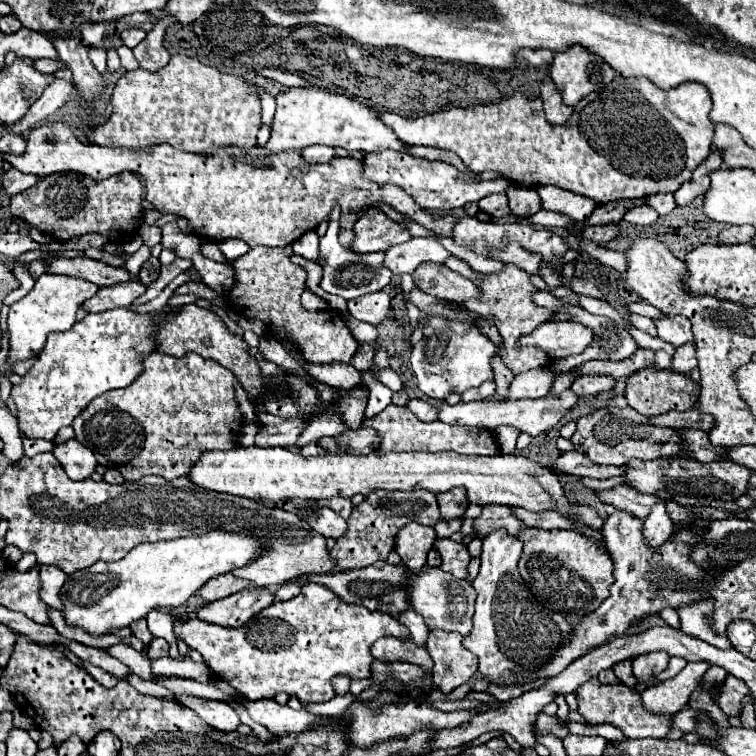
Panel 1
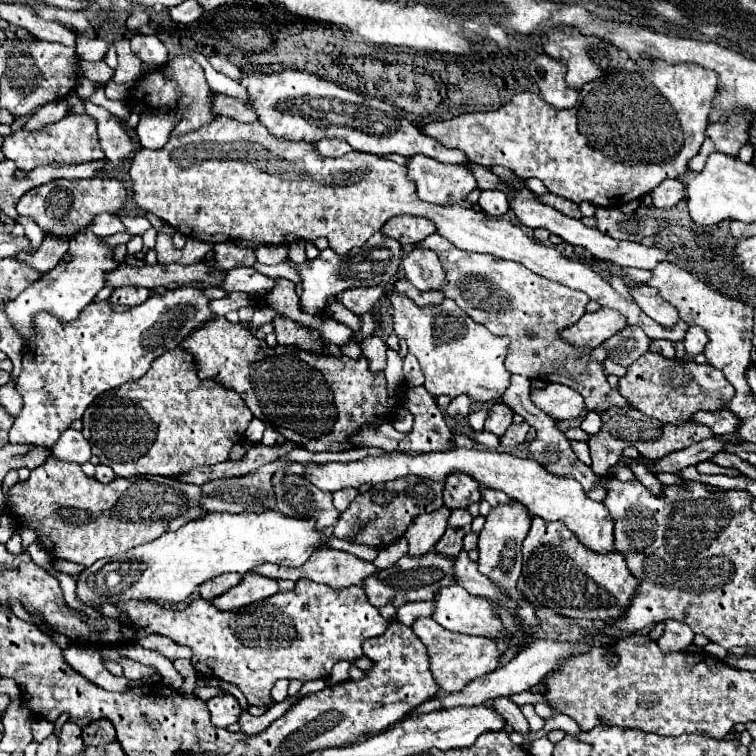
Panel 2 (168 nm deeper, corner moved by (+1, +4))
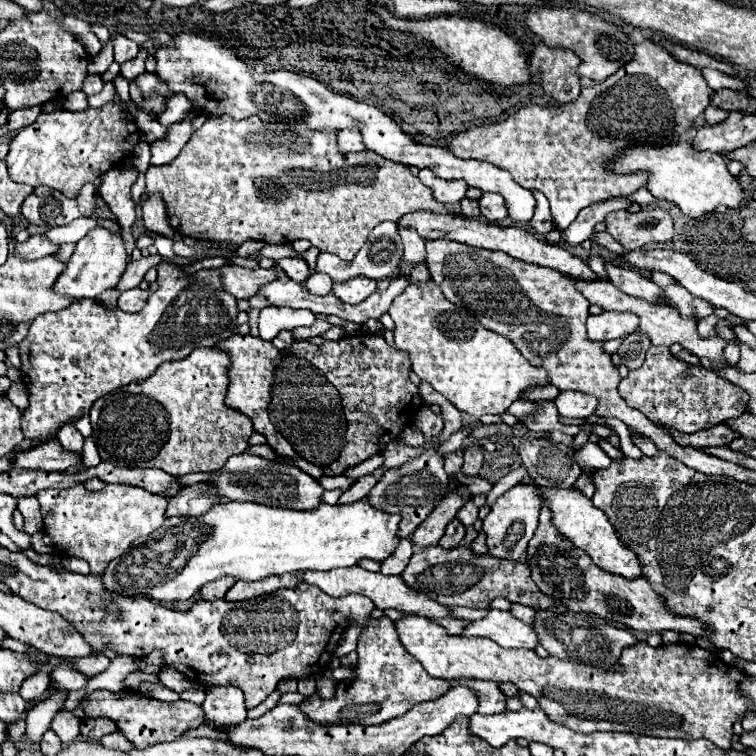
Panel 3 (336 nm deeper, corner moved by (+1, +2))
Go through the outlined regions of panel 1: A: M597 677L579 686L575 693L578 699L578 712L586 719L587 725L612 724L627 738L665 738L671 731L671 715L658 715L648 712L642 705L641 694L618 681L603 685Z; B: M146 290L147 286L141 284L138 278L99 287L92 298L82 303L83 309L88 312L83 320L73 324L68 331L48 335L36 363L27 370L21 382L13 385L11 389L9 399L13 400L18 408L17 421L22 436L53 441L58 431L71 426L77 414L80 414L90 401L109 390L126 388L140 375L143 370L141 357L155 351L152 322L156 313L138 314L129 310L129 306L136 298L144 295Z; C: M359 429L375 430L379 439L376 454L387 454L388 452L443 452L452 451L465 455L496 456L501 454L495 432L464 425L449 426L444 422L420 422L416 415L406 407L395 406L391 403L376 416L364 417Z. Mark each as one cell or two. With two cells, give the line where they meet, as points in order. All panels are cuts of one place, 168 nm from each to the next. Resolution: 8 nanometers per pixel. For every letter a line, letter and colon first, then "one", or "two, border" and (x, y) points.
A: one
B: two, border (128, 308), (115, 307), (113, 309), (88, 313)
C: one

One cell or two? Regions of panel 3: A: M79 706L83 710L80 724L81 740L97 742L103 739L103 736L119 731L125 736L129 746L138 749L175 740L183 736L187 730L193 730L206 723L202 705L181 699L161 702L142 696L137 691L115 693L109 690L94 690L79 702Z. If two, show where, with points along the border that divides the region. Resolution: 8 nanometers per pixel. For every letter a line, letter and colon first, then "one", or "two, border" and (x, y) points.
A: two, border (82, 716), (108, 717), (116, 725), (117, 730)

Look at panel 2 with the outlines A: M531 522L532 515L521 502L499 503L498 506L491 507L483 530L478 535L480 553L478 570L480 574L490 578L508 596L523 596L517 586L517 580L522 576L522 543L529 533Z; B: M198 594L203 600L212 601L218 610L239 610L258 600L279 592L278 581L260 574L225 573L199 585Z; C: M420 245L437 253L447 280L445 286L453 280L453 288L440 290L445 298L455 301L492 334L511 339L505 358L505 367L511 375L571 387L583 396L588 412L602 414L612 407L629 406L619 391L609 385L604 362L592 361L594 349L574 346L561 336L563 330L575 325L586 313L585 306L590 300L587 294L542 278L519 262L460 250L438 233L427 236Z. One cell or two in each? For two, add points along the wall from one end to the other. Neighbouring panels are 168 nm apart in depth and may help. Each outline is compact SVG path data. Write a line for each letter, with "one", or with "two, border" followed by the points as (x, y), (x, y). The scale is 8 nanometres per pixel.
A: one
B: two, border (242, 575), (236, 585), (233, 585), (225, 593), (221, 593), (212, 601)
C: one

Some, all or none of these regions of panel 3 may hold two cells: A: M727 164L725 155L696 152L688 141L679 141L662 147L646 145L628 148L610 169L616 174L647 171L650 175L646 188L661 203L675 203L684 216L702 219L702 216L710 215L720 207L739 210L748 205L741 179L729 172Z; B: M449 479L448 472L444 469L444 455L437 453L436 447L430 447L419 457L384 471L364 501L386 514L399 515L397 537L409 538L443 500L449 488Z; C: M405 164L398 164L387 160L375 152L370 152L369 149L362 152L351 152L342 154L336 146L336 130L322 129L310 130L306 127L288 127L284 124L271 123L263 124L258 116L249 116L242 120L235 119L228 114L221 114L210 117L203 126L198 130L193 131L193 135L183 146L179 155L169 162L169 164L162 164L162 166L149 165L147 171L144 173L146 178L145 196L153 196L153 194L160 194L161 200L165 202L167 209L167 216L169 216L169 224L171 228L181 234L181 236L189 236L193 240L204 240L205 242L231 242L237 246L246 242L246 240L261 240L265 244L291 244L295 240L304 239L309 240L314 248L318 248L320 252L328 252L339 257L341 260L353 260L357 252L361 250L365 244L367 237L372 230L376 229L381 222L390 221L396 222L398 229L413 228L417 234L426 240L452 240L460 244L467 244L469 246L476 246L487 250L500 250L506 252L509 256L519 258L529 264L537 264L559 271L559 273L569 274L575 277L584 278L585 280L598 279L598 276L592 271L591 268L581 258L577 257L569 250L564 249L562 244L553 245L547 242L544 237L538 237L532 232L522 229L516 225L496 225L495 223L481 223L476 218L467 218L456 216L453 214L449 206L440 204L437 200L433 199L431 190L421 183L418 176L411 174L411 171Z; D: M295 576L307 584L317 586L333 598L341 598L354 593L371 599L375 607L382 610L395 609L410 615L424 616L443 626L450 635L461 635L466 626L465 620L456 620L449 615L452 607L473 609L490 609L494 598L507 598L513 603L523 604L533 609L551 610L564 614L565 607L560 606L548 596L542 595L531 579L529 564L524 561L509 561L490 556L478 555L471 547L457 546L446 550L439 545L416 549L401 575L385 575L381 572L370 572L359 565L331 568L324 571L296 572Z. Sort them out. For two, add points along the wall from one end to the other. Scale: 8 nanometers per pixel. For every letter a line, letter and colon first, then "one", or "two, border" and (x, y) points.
A: one
B: one
C: two, border (452, 214), (415, 210), (406, 213), (396, 222)
D: two, border (400, 576), (402, 581), (408, 586), (450, 608)

